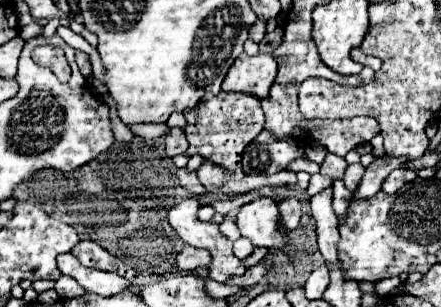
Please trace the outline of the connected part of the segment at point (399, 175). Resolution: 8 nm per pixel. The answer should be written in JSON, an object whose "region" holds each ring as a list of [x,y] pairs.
{"region":[[[397,168],[397,170],[391,172],[391,176],[387,176],[387,180],[385,180],[385,184],[383,184],[383,190],[385,190],[387,194],[395,194],[405,182],[411,182],[411,180],[415,180],[415,178],[417,178],[417,174],[415,174],[413,170]]]}

